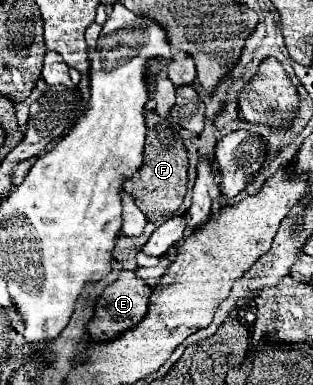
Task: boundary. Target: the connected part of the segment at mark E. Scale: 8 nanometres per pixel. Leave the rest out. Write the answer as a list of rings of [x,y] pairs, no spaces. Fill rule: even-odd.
[[[121,271],[119,279],[105,287],[105,293],[97,299],[93,319],[87,323],[87,333],[93,341],[109,341],[115,339],[119,333],[135,327],[139,319],[147,313],[147,297],[151,293],[151,287],[139,279],[133,271]]]

